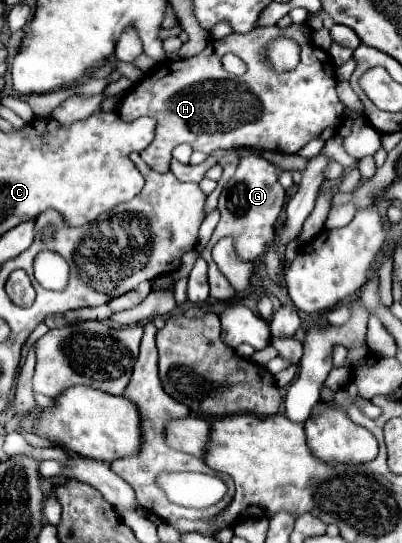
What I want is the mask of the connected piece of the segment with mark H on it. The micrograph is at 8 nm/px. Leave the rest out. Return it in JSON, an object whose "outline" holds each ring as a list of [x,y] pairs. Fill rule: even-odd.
{"outline":[[[292,23],[286,29],[274,27],[262,27],[252,29],[252,33],[232,33],[220,41],[210,41],[206,49],[200,55],[182,59],[182,61],[166,61],[164,65],[158,65],[156,71],[152,71],[142,83],[132,87],[118,109],[118,115],[124,121],[134,121],[142,115],[150,115],[158,121],[156,125],[156,137],[152,145],[148,145],[140,155],[148,165],[160,173],[166,173],[170,169],[170,155],[172,149],[180,143],[190,143],[194,151],[212,153],[216,149],[266,149],[266,151],[280,151],[280,153],[298,153],[308,141],[322,139],[328,141],[332,135],[338,133],[344,121],[344,103],[336,95],[336,77],[334,77],[334,63],[328,57],[326,51],[314,47],[308,37],[304,35],[304,25]],[[272,37],[290,37],[300,45],[300,63],[296,69],[288,73],[276,73],[268,67],[264,61],[264,53],[268,47],[268,41]],[[226,53],[236,53],[248,67],[248,71],[242,77],[230,75],[222,67],[222,57]]]}

